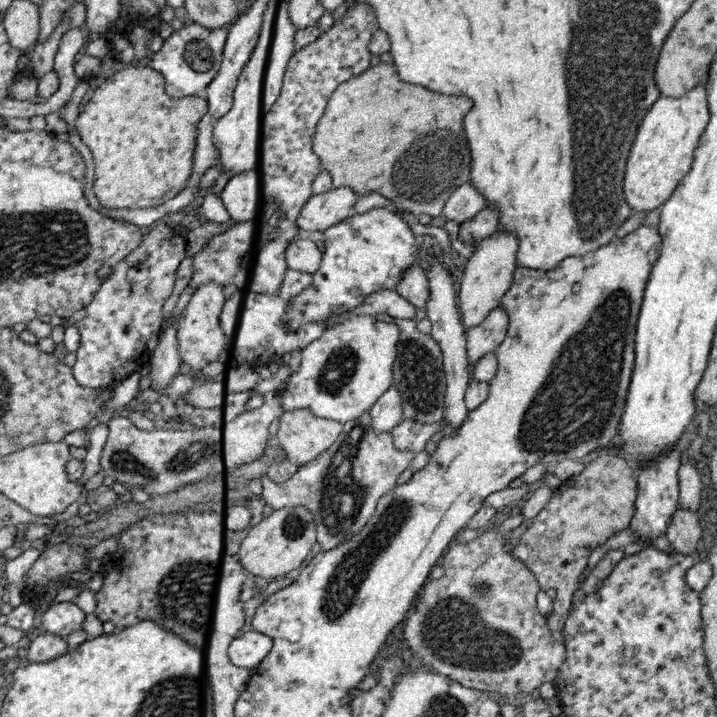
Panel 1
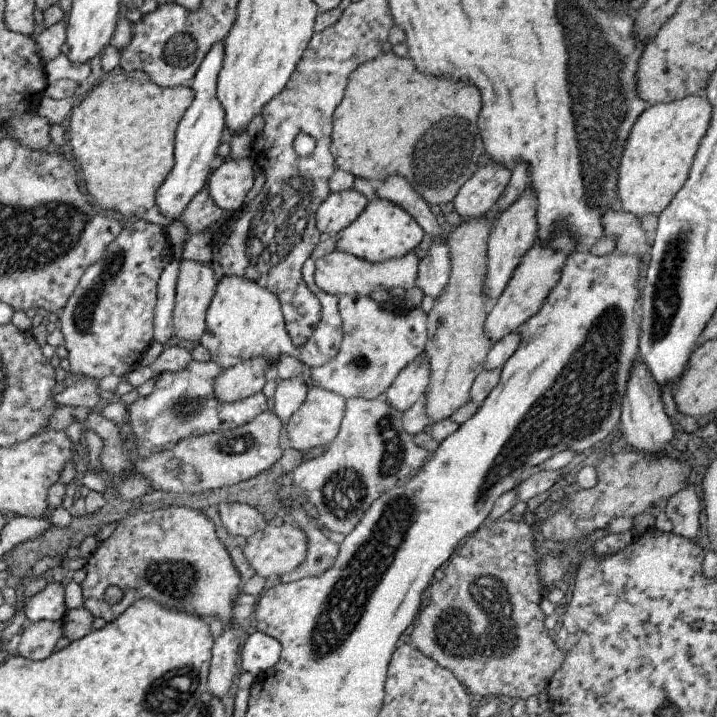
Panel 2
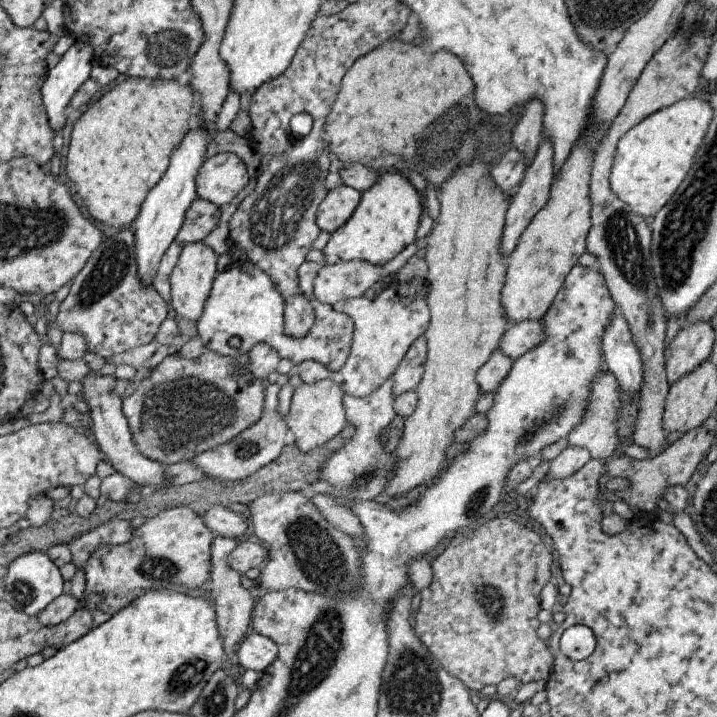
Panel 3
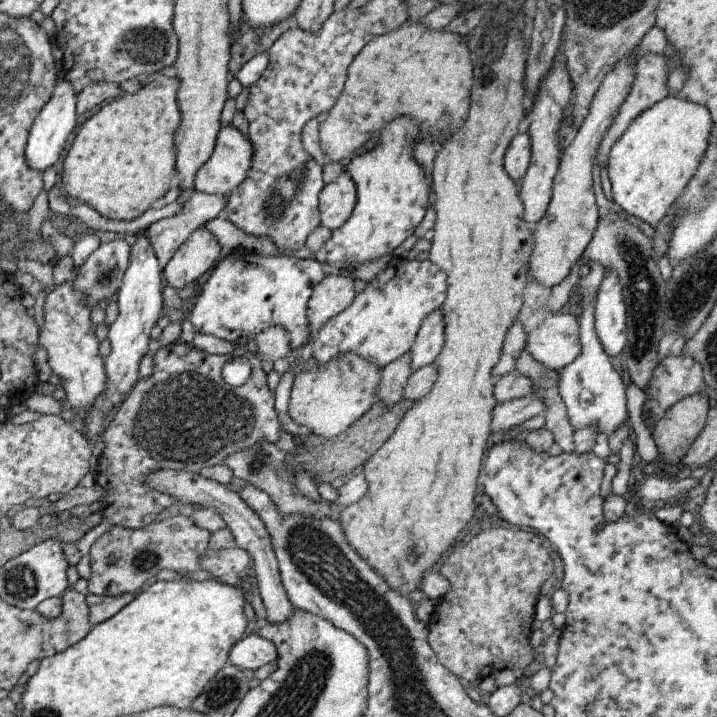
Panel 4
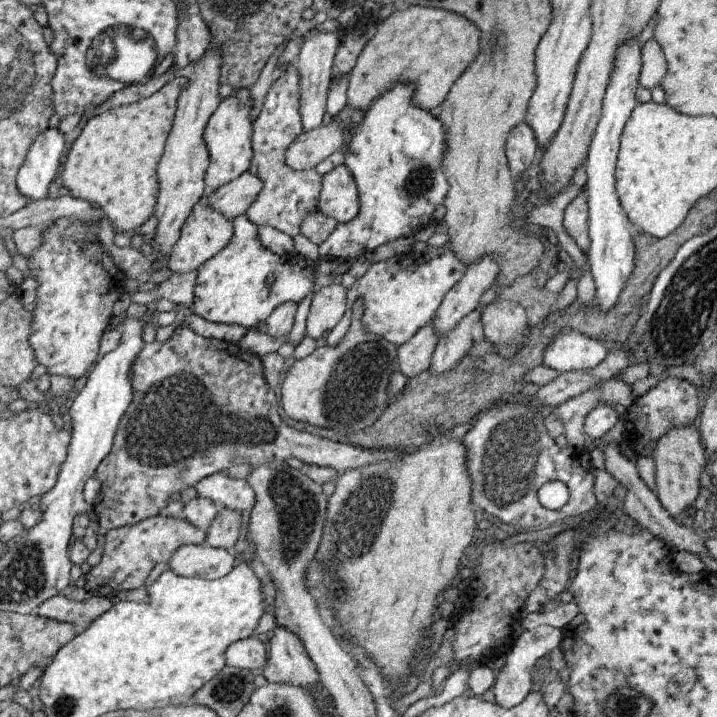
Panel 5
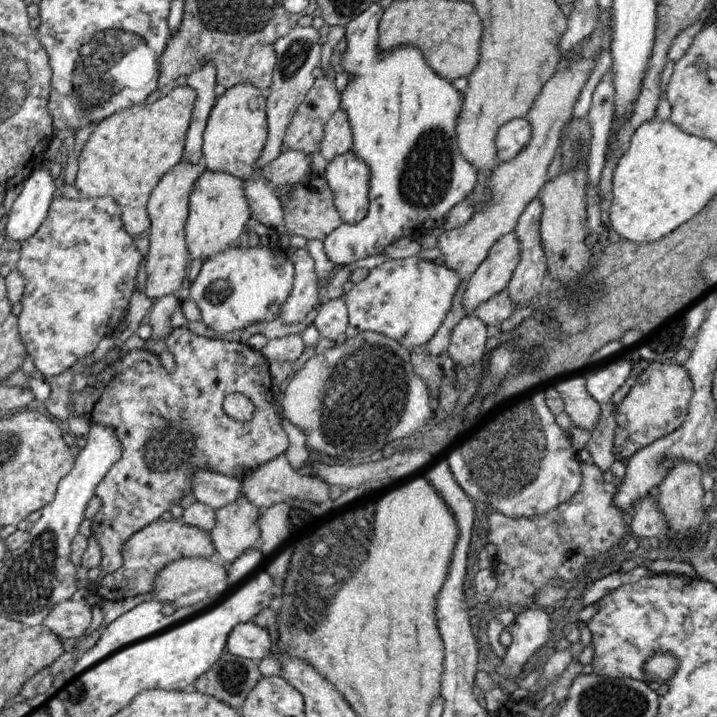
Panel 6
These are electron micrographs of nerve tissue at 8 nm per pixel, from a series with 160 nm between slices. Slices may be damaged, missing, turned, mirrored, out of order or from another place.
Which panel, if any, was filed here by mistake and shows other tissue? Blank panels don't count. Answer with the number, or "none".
none

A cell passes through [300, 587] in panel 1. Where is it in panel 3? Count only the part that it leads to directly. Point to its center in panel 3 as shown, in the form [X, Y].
[307, 711]

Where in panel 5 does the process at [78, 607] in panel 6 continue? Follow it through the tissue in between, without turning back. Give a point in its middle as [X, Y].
[59, 608]

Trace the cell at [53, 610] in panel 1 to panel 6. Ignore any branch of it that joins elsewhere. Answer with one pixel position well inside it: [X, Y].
[37, 576]

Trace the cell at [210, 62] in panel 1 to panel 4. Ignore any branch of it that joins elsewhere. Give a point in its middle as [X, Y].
[111, 30]

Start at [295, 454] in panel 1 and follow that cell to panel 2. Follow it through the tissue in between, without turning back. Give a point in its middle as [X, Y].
[316, 423]

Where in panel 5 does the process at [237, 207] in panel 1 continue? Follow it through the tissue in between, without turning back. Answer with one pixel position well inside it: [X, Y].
[227, 136]

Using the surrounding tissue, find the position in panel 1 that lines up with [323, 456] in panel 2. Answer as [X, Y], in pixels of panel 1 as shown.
[316, 455]

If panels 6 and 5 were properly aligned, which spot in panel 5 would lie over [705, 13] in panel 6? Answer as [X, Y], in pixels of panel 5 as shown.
[700, 4]

